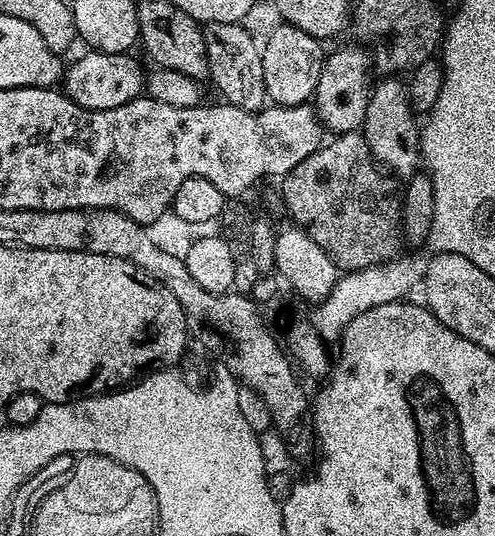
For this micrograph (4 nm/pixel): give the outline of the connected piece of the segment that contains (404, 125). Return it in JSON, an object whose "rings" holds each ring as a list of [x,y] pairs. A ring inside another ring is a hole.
{"rings":[[[383,77],[372,86],[369,105],[365,109],[365,121],[361,134],[369,145],[376,163],[390,174],[406,181],[421,167],[421,123],[417,112],[411,108],[407,96],[407,84],[399,77]]]}

